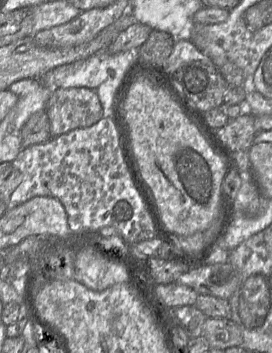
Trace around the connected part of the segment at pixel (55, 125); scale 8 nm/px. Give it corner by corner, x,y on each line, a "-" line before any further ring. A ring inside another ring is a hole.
85,87
53,88
46,105
51,137
94,125
105,114
97,94

